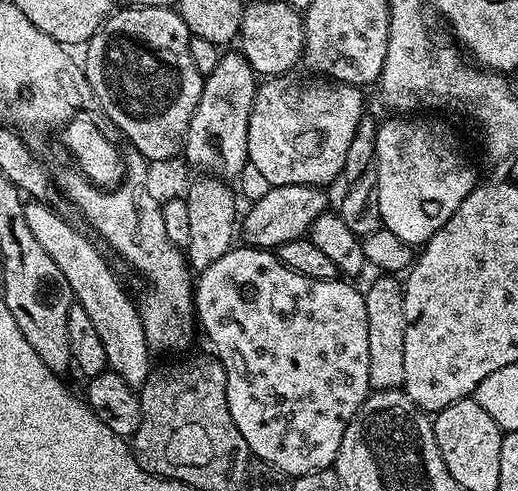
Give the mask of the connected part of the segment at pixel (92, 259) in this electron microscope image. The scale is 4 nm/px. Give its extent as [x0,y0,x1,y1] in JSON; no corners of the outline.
[24,202,154,390]

